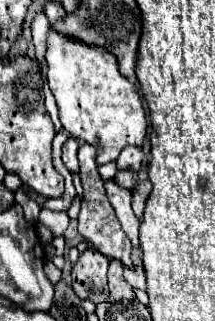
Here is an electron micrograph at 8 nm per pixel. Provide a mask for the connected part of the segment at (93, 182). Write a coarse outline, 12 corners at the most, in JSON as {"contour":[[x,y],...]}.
{"contour":[[78,148],[84,188],[78,232],[108,258],[132,266],[132,242],[108,202],[96,148]]}

